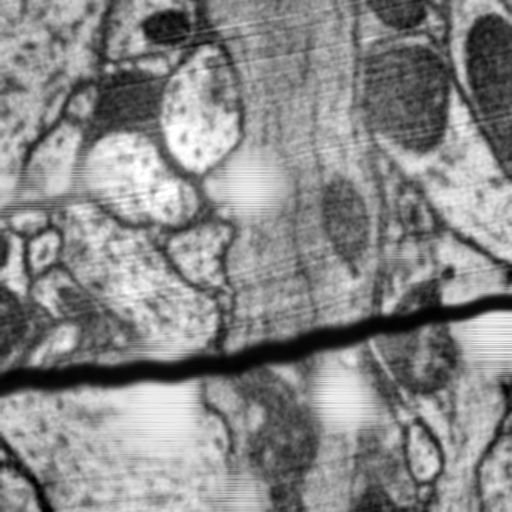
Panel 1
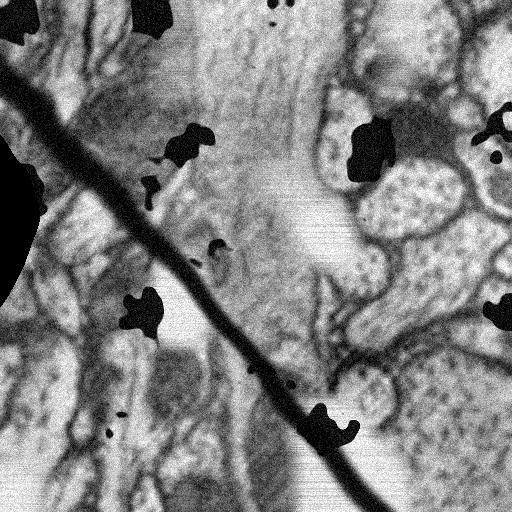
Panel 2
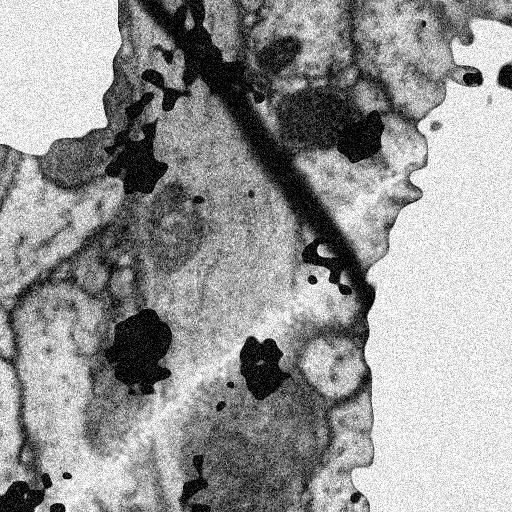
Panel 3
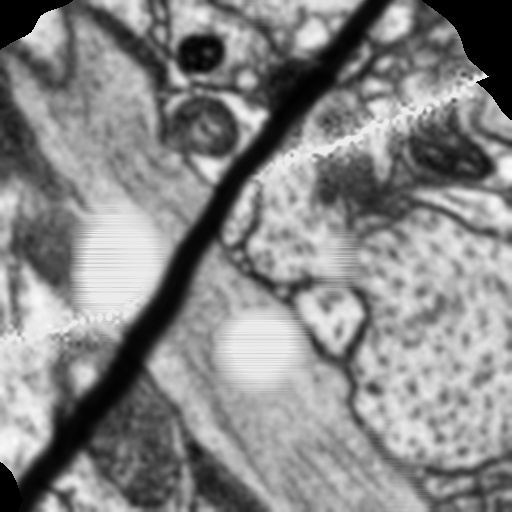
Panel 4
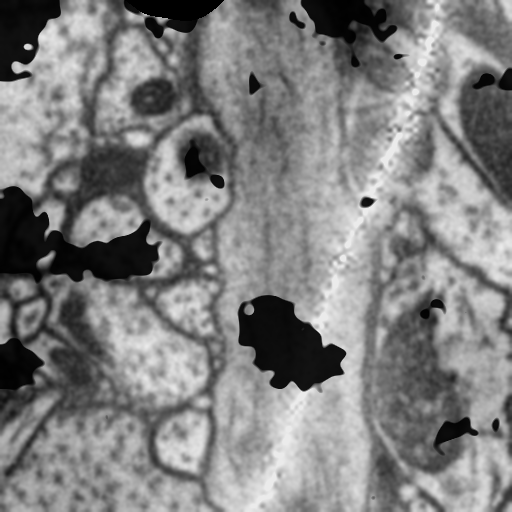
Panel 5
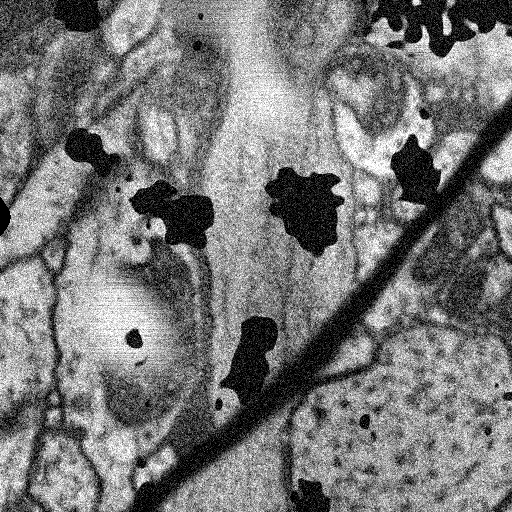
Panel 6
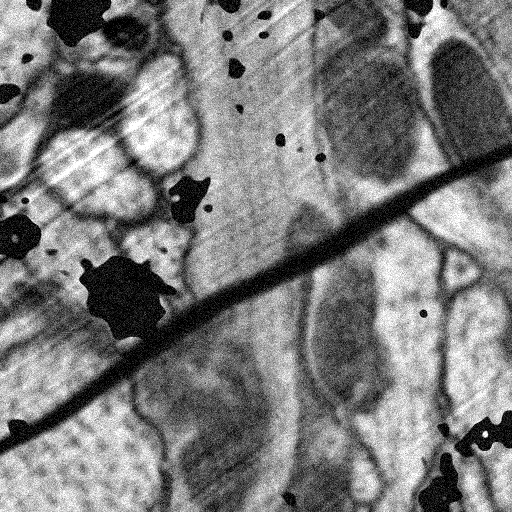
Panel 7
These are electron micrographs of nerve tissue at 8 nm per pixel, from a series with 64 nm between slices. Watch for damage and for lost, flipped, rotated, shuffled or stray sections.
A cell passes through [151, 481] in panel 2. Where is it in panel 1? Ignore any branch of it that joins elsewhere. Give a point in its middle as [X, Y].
[424, 459]

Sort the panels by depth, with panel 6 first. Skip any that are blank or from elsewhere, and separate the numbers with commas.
6, 4, 5, 1, 7, 3, 2

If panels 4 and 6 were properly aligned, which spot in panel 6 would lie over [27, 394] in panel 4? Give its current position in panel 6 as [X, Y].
[80, 181]

